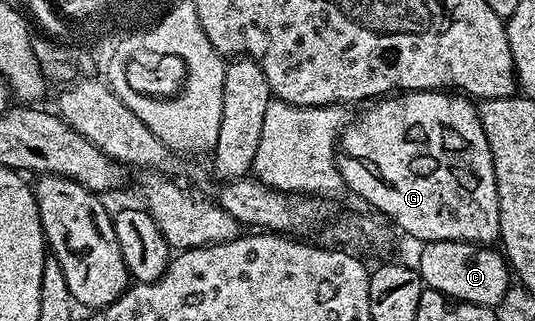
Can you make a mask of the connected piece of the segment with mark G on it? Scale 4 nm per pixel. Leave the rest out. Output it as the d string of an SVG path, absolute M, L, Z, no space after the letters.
M443 89L394 93L379 98L370 106L374 105L355 123L354 120L347 122L341 132L340 150L336 158L343 184L347 188L351 187L370 206L367 208L385 217L395 228L398 226L404 234L418 239L419 244L436 241L497 244L500 205L496 173L475 100L465 94Z

